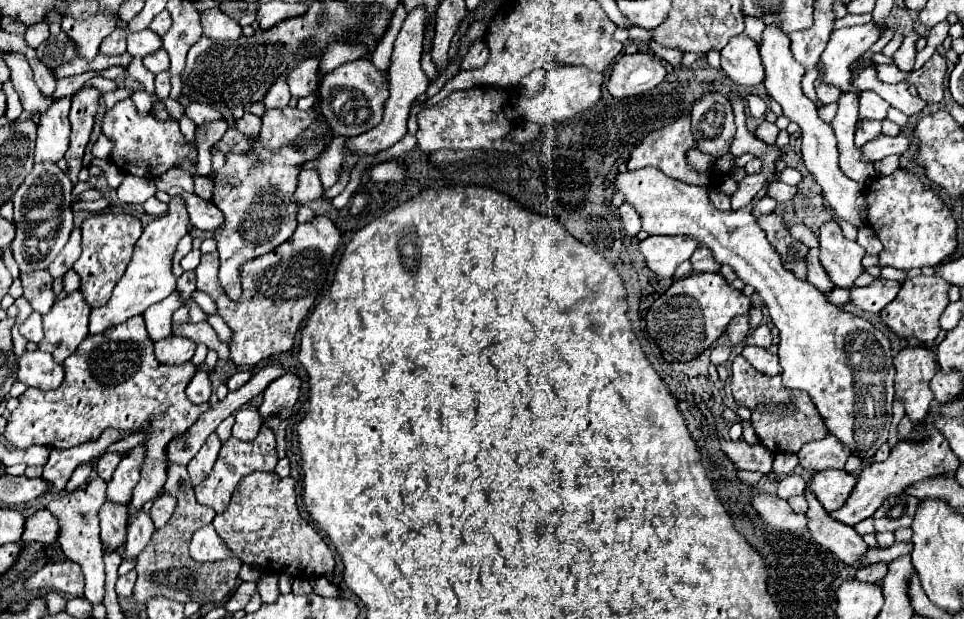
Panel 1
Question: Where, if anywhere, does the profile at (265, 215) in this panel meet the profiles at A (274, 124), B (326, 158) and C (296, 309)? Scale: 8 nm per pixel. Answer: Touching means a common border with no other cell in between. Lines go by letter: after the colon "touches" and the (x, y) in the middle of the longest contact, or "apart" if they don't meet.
A: touches (272, 150)
B: touches (312, 159)
C: touches (243, 265)

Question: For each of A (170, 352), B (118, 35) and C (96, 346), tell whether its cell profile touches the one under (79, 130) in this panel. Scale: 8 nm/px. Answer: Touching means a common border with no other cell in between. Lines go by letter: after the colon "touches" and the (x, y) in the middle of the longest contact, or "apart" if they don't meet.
A: apart
B: apart
C: apart

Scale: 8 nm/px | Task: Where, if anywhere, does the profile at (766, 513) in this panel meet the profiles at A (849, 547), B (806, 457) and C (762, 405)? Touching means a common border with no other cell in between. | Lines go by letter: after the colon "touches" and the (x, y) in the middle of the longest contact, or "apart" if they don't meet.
A: touches (808, 521)
B: apart
C: apart

